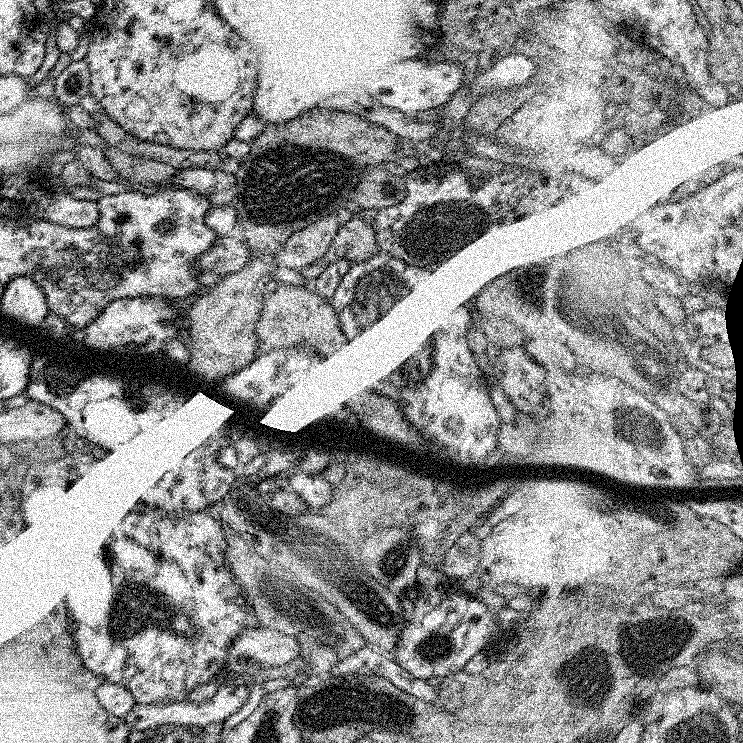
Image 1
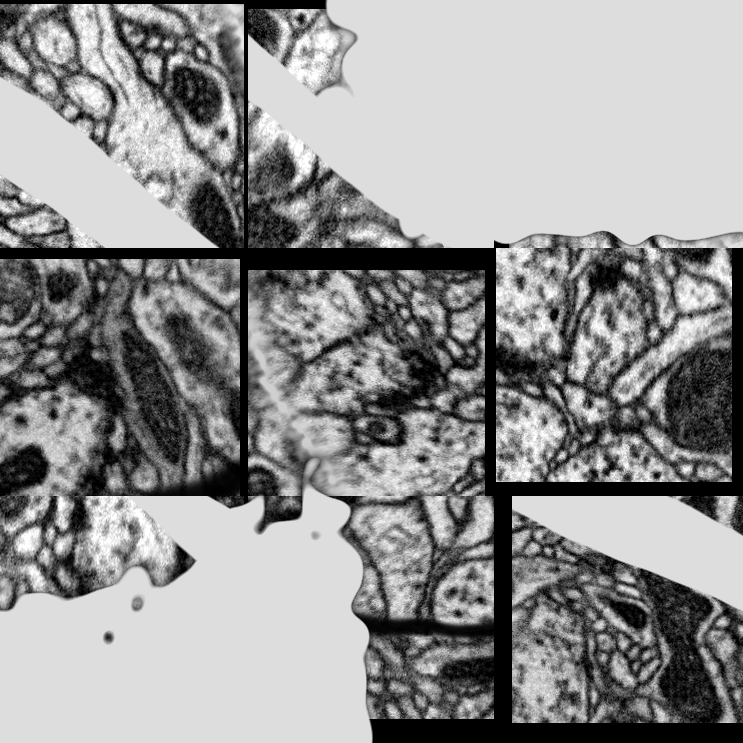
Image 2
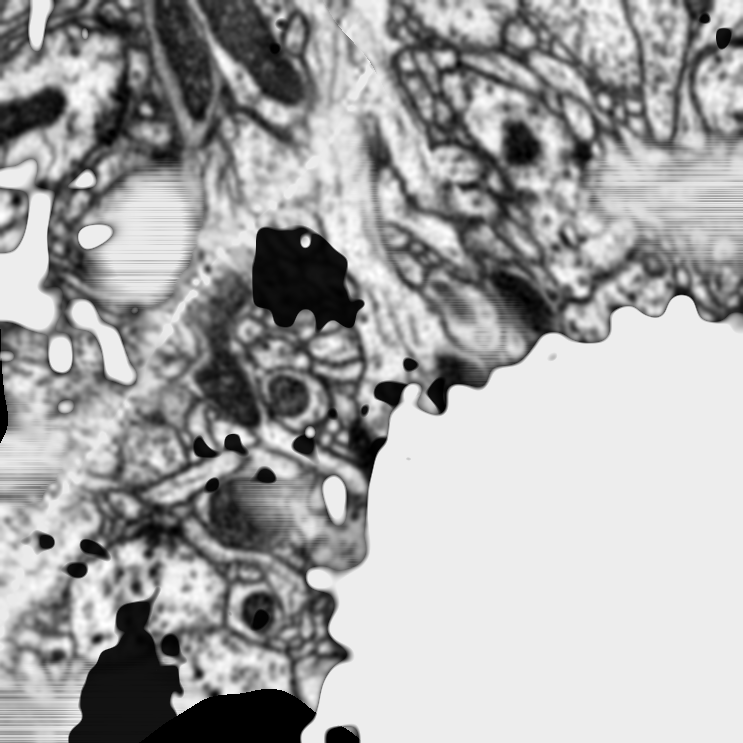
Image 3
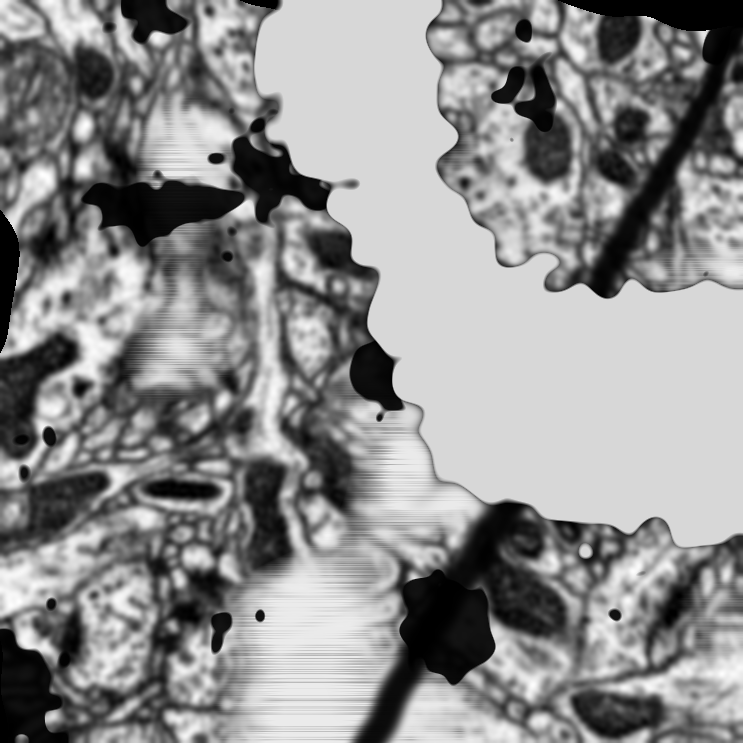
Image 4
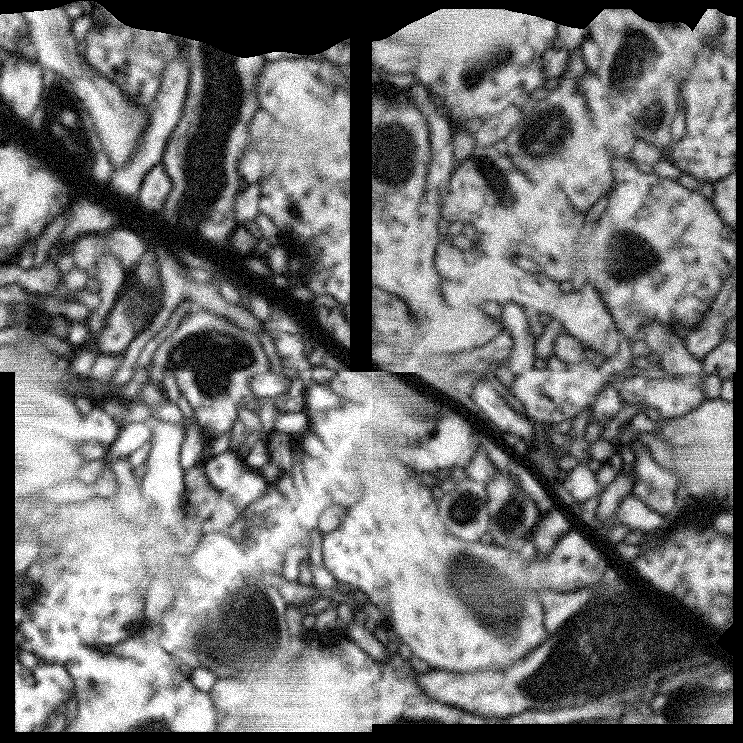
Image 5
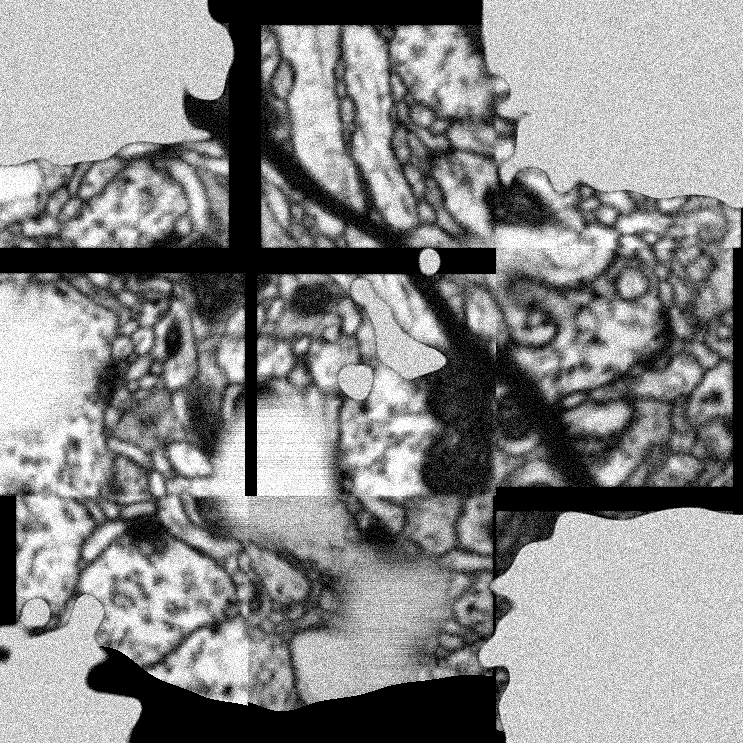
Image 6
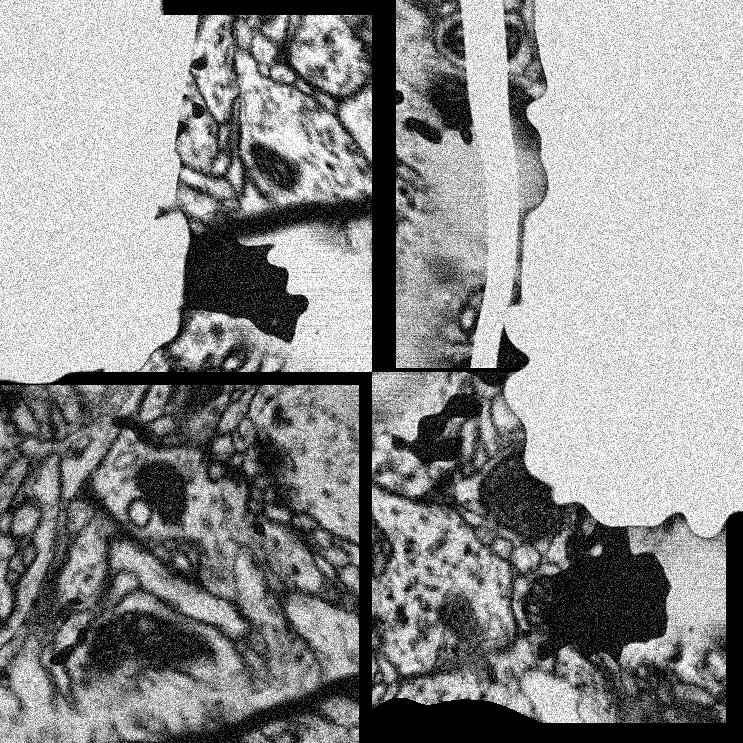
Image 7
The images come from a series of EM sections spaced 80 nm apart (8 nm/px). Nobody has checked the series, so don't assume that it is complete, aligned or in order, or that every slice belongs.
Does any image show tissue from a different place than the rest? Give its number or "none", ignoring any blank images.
1

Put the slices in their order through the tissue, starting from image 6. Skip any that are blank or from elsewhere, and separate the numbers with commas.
6, 3, 2, 4, 7, 5

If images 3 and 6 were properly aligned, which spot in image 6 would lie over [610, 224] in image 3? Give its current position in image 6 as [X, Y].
[589, 250]

